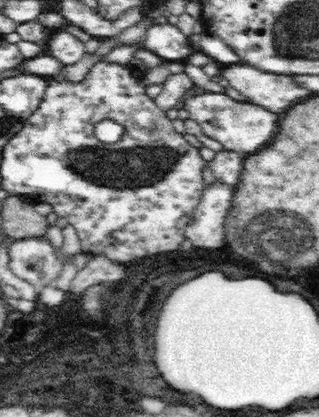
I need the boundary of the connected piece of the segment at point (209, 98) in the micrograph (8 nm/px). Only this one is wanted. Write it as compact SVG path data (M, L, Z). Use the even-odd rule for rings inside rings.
M198 92L192 96L184 96L180 100L182 110L186 110L189 118L200 125L202 132L222 143L225 151L246 154L258 154L268 142L272 142L280 132L280 114L266 110L258 104L242 104L224 94L214 92Z

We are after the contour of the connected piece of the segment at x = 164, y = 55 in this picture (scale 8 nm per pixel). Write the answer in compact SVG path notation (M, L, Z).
M168 24L154 25L148 30L147 39L142 48L157 54L163 61L186 62L194 48L190 38L176 26Z

